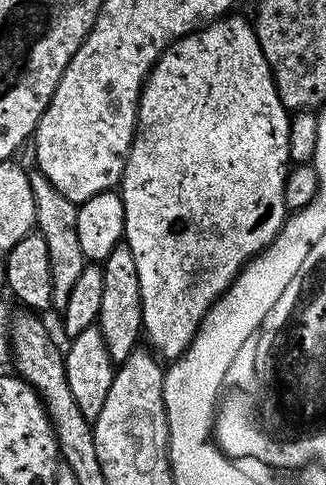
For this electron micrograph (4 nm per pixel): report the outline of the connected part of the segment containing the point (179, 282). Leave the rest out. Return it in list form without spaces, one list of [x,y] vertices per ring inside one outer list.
[[[234,17],[219,18],[217,22],[211,22],[209,26],[203,26],[194,33],[185,34],[183,38],[171,42],[158,58],[158,63],[151,68],[138,101],[138,125],[134,127],[134,142],[130,145],[130,154],[126,157],[126,167],[120,183],[126,229],[124,245],[132,248],[132,256],[136,259],[136,276],[140,276],[144,338],[145,341],[150,341],[149,349],[166,360],[179,358],[188,344],[192,344],[210,305],[236,280],[250,259],[257,256],[265,246],[272,244],[288,217],[284,184],[292,165],[288,152],[290,114],[276,92],[270,65],[260,48],[260,40],[253,25],[247,19],[245,22],[242,18]]]

